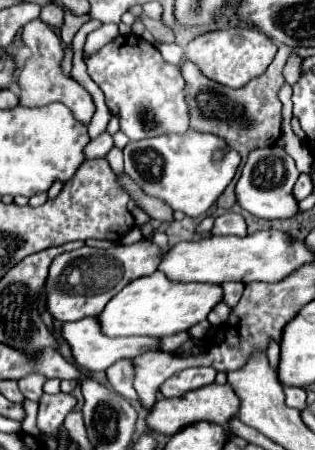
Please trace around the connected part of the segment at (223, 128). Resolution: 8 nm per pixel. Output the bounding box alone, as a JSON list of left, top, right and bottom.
[181,44,293,164]

